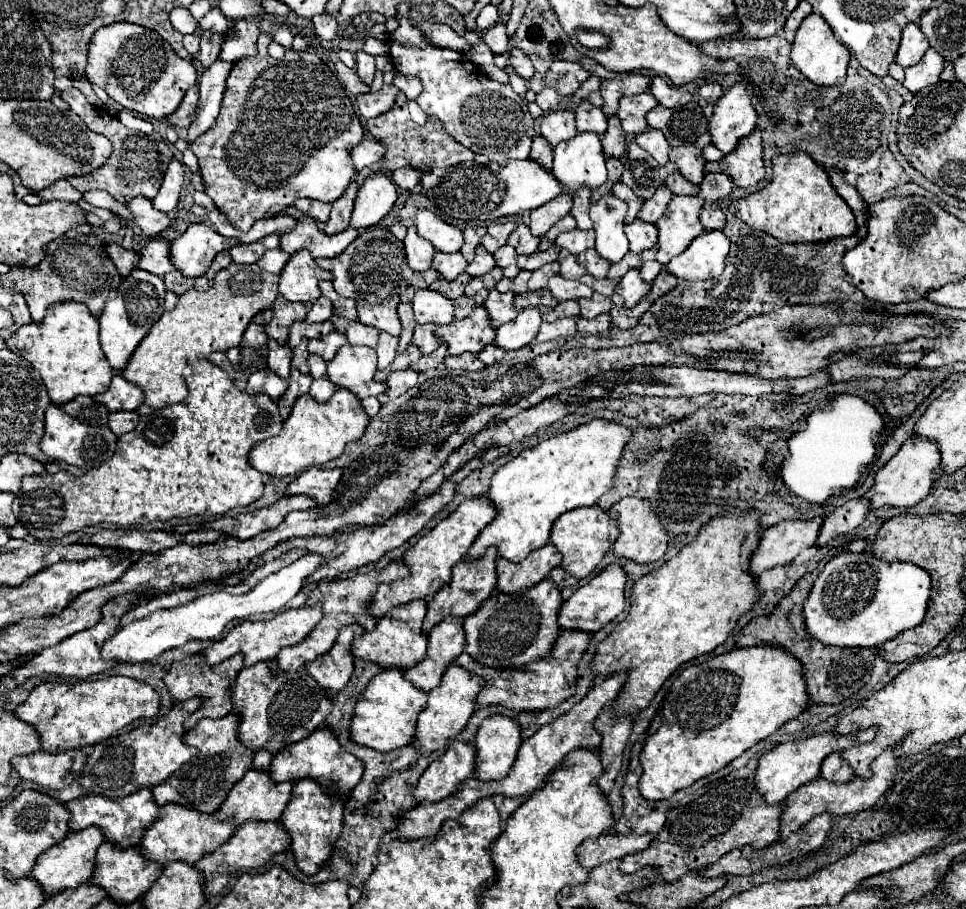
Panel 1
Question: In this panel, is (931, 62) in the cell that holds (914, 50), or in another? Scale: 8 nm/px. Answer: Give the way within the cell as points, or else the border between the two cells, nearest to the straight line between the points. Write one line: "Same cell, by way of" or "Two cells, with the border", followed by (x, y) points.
Two cells, with the border (904, 68), (912, 67), (912, 65), (919, 63), (930, 48)

